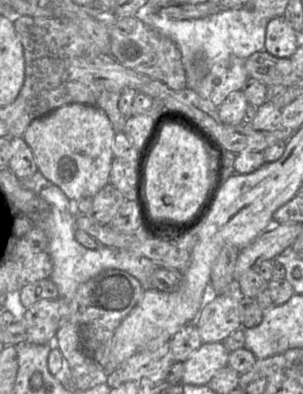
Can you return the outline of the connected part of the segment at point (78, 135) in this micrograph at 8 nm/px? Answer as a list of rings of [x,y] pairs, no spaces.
[[[72,103],[32,121],[22,138],[32,150],[38,171],[58,186],[71,201],[78,201],[93,198],[109,184],[115,134],[116,131],[103,110],[94,105]]]

